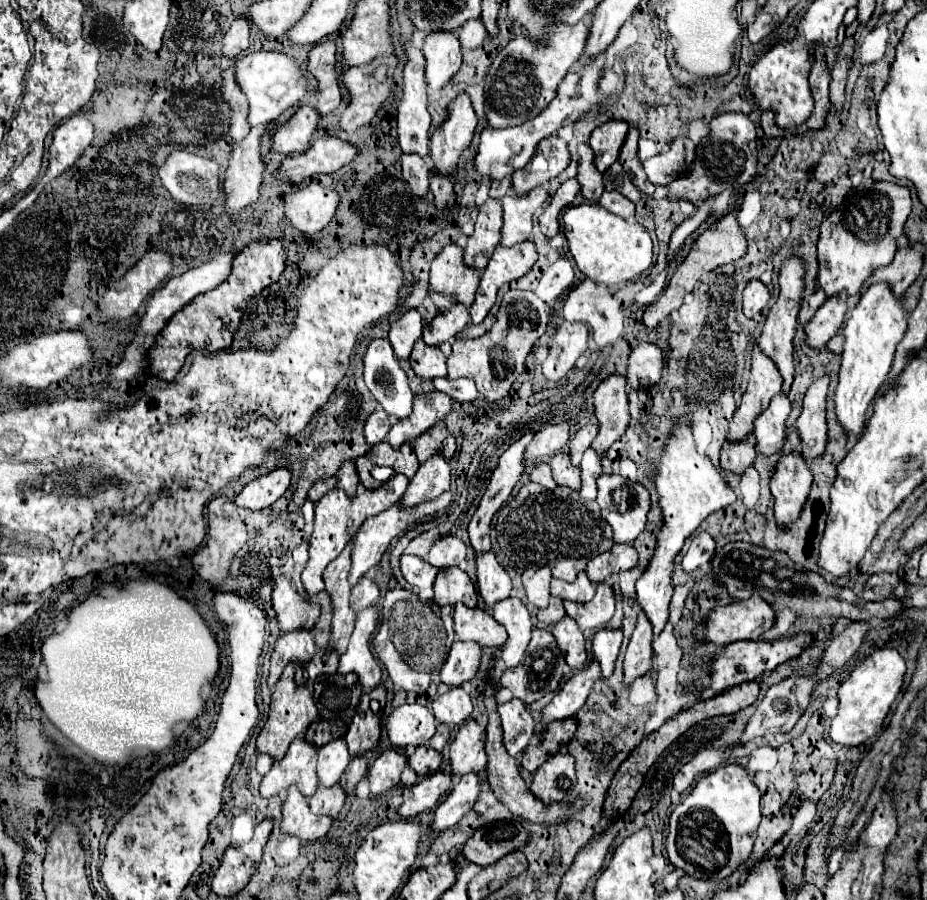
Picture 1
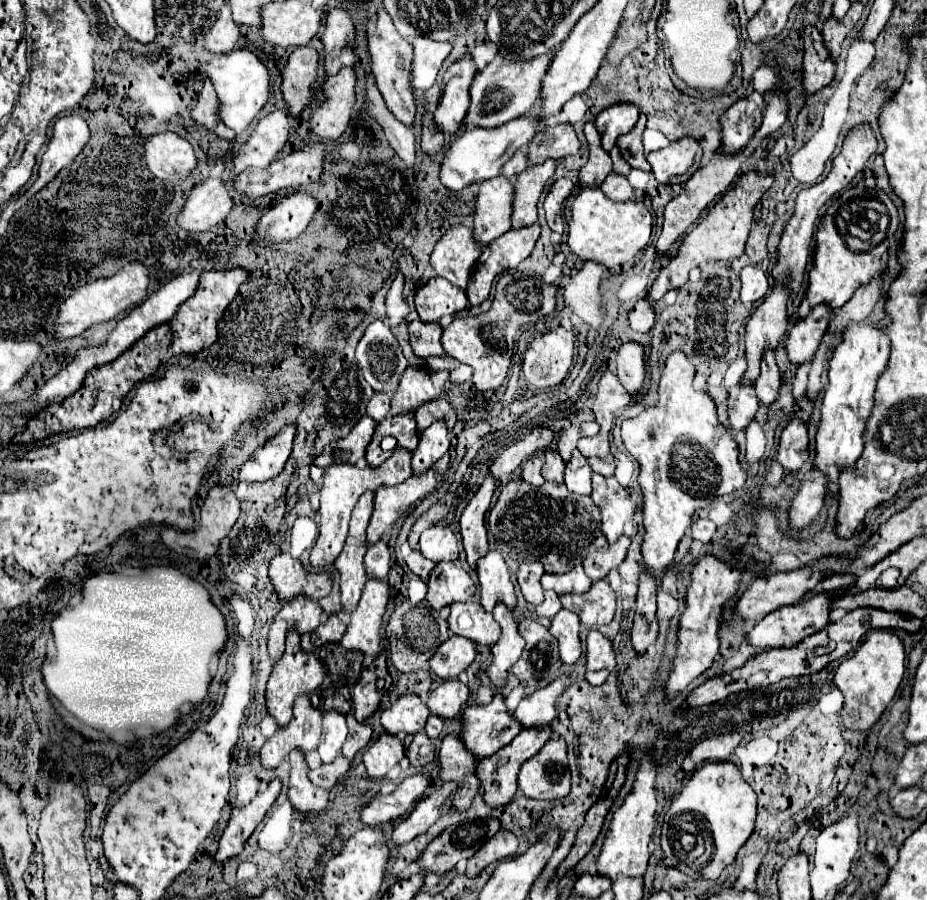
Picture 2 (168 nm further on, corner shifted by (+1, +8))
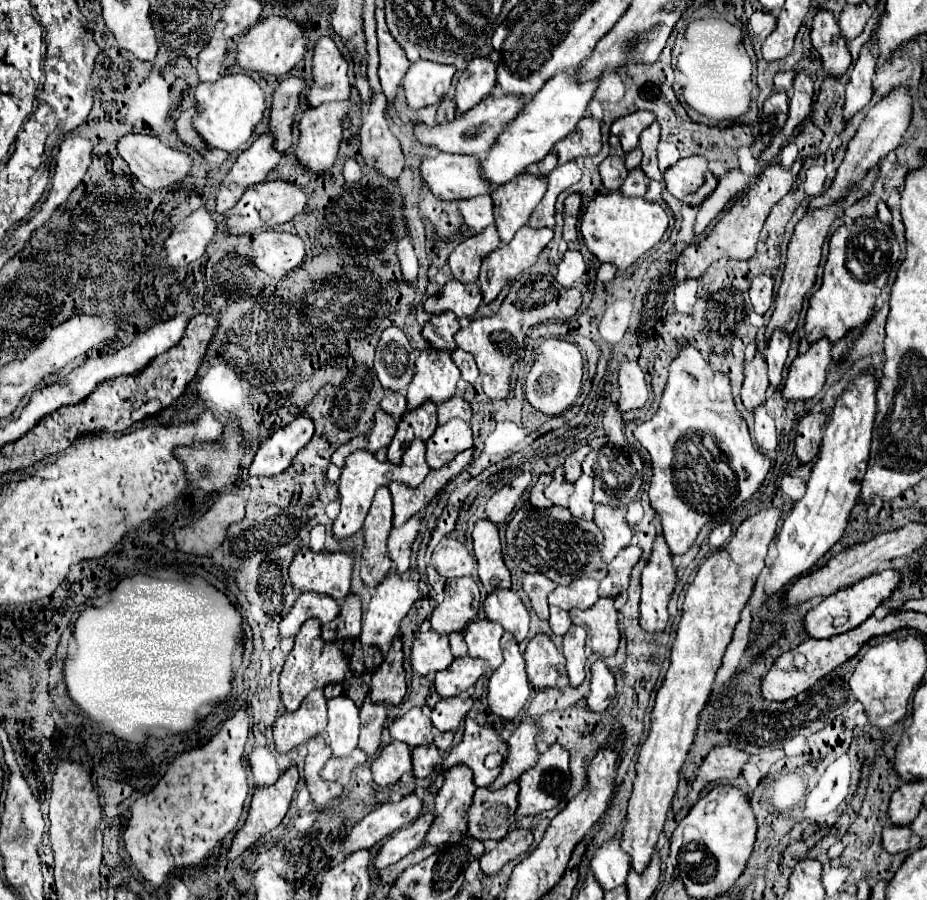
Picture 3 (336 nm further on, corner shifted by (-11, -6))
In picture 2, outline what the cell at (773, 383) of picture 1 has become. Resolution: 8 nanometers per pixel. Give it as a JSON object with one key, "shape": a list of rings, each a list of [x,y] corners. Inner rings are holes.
{"shape":[[[775,284],[771,294],[761,302],[761,306],[751,314],[745,326],[745,344],[747,344],[747,372],[743,382],[753,382],[759,376],[759,358],[767,346],[777,348],[781,338],[787,332],[787,300],[791,290],[783,284]]]}

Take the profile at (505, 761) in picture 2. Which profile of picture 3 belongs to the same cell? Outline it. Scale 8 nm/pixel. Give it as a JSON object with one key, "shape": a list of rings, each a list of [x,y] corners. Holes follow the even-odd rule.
{"shape":[[[511,782],[499,790],[477,788],[473,806],[469,810],[469,830],[467,834],[479,840],[499,840],[515,824],[515,812],[519,782]]]}

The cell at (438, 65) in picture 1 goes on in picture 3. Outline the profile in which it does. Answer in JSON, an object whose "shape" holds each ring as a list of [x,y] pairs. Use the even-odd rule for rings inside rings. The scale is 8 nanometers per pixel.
{"shape":[[[417,60],[415,64],[411,64],[403,80],[407,104],[413,110],[439,104],[443,96],[449,92],[453,74],[455,74],[455,66],[451,64],[435,64],[431,60]]]}

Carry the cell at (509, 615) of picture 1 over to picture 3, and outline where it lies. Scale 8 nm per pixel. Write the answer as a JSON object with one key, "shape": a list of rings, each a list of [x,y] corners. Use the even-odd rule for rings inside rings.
{"shape":[[[511,632],[503,634],[501,648],[505,654],[505,662],[493,672],[489,680],[487,700],[491,714],[513,720],[529,698],[529,682],[523,652]]]}

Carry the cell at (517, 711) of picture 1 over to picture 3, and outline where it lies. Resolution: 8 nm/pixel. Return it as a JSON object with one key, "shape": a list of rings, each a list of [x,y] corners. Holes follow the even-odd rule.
{"shape":[[[465,720],[465,734],[461,744],[457,744],[447,756],[443,768],[455,764],[467,764],[473,770],[477,786],[489,786],[495,776],[499,776],[499,764],[507,756],[507,742],[501,740],[499,730],[489,722],[485,726],[475,720]]]}

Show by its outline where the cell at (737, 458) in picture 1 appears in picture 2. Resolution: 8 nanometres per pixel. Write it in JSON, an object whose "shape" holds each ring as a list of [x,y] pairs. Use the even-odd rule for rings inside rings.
{"shape":[[[737,384],[729,390],[729,420],[735,430],[745,430],[755,418],[759,400],[755,396],[753,384]]]}

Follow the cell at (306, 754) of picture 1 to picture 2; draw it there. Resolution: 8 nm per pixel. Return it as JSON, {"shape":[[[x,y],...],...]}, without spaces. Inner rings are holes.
{"shape":[[[299,694],[293,704],[293,716],[287,726],[277,728],[273,738],[269,738],[259,754],[261,764],[269,770],[277,768],[283,758],[293,750],[301,748],[303,752],[309,752],[319,746],[321,738],[321,710],[315,708],[307,694]]]}

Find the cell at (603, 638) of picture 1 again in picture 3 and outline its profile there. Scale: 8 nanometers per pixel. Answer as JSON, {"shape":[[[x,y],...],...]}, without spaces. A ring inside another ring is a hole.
{"shape":[[[603,660],[591,666],[591,690],[587,694],[587,706],[595,712],[607,710],[615,698],[615,676]]]}

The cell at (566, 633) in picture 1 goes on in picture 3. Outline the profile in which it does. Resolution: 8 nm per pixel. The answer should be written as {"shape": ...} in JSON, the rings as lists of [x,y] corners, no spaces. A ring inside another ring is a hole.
{"shape":[[[571,626],[569,632],[563,636],[563,654],[567,658],[567,674],[571,686],[579,686],[585,680],[585,638],[587,632],[581,626]]]}

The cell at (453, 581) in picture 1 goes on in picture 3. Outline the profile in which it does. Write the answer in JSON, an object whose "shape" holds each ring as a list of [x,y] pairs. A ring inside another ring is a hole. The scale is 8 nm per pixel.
{"shape":[[[473,578],[447,580],[445,600],[431,612],[431,628],[441,634],[463,630],[481,610],[479,586]]]}

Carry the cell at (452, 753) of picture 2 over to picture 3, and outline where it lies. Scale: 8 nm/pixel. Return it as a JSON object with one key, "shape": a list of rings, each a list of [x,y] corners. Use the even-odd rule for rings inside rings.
{"shape":[[[465,764],[449,768],[445,782],[435,796],[435,822],[427,834],[427,844],[445,844],[455,834],[467,832],[467,812],[475,794],[473,772]]]}

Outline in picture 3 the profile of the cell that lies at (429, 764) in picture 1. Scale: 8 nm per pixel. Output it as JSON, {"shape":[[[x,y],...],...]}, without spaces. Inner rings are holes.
{"shape":[[[423,744],[423,746],[415,748],[411,758],[413,758],[413,774],[417,778],[429,778],[441,760],[435,744]]]}

